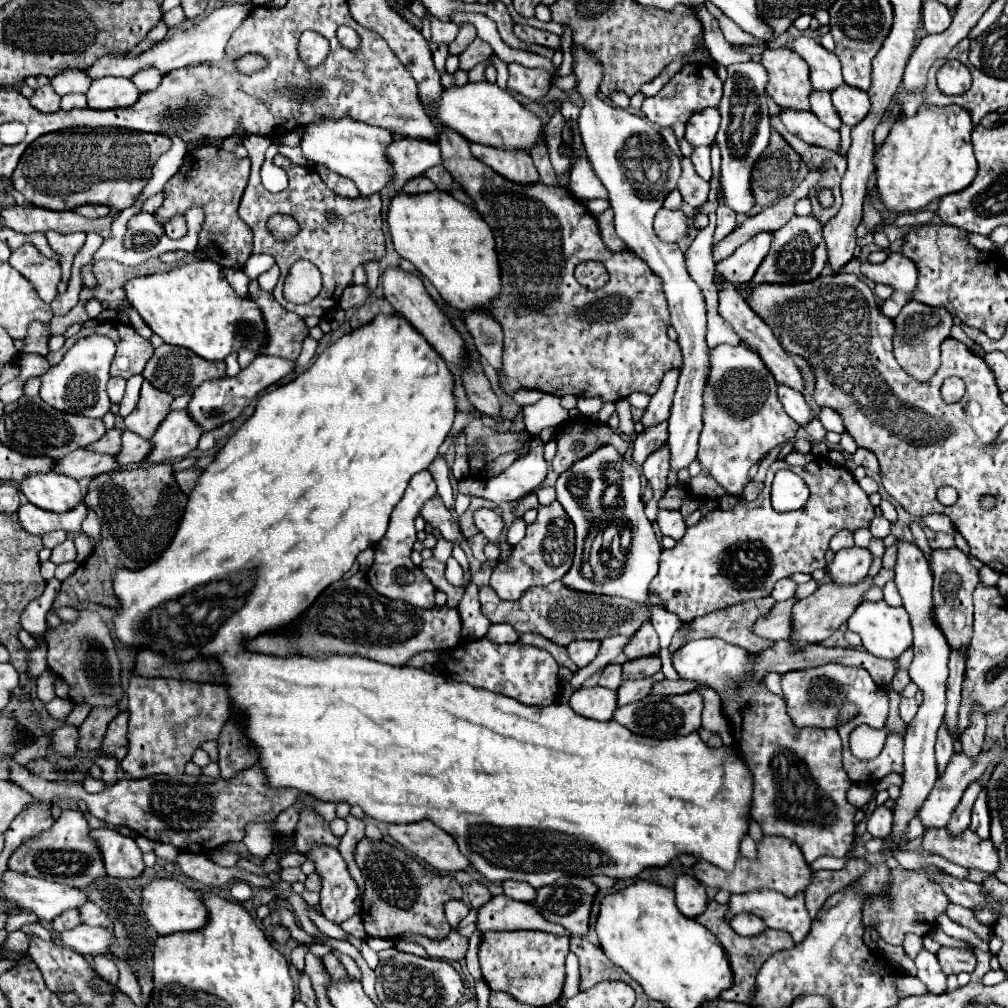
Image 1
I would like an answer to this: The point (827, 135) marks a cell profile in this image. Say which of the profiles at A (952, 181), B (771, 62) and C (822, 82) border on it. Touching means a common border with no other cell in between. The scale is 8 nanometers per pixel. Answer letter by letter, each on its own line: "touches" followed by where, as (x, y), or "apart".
A: apart
B: touches (794, 109)
C: apart

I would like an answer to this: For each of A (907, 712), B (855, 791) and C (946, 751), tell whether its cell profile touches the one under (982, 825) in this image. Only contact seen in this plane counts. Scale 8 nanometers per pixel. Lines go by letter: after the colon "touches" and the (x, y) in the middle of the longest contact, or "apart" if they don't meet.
A: apart
B: apart
C: apart

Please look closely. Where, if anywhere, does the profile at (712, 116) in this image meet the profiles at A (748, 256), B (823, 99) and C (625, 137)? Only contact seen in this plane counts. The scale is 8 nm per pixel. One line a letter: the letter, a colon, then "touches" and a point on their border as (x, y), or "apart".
A: apart
B: apart
C: apart

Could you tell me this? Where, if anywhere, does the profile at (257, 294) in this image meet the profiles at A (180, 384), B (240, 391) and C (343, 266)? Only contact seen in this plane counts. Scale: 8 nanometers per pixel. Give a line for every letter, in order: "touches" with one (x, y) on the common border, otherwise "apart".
A: apart
B: touches (277, 356)
C: touches (284, 307)

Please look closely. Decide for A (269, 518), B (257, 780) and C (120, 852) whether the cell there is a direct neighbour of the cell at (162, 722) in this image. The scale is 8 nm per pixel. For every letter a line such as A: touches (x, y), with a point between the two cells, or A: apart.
A: touches (228, 693)
B: touches (156, 774)
C: apart

